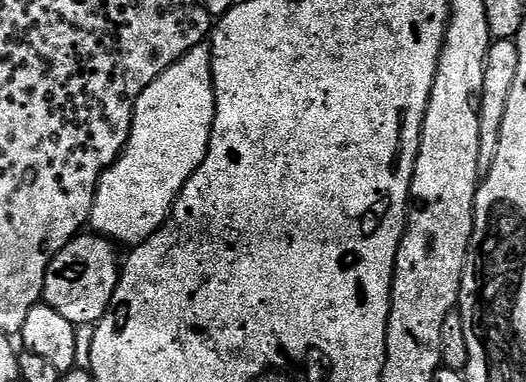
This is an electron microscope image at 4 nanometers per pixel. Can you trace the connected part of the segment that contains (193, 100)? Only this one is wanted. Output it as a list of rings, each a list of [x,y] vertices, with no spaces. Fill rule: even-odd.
[[[203,42],[197,44],[183,60],[177,60],[171,68],[164,70],[164,74],[160,74],[160,78],[156,78],[156,82],[152,82],[152,86],[144,90],[144,94],[140,94],[134,107],[134,121],[126,149],[98,183],[89,227],[97,235],[119,245],[122,243],[137,246],[143,244],[150,236],[155,236],[174,209],[178,195],[182,193],[182,187],[202,165],[206,153],[210,150],[215,110],[210,45]]]

